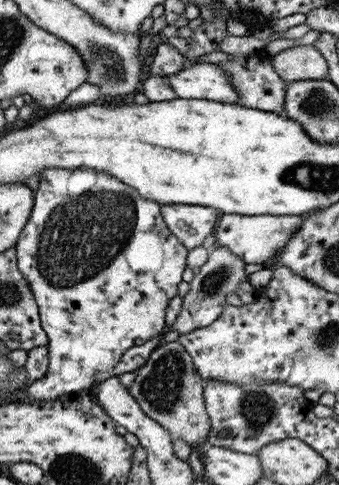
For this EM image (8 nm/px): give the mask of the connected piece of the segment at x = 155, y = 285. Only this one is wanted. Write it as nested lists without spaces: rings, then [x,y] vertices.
[[[46,169],[41,173],[40,186],[36,190],[34,205],[30,212],[27,224],[24,226],[18,238],[16,249],[16,261],[18,269],[22,272],[22,277],[30,285],[30,291],[34,293],[35,304],[38,304],[38,313],[42,330],[47,334],[49,342],[49,364],[43,378],[37,379],[36,383],[29,385],[27,389],[28,401],[30,403],[50,403],[59,400],[67,394],[81,391],[89,391],[94,386],[93,377],[98,374],[109,376],[113,374],[113,369],[118,365],[123,353],[135,345],[137,340],[148,341],[159,334],[163,335],[166,329],[165,314],[170,302],[177,297],[178,286],[182,282],[182,274],[187,268],[188,249],[182,242],[168,229],[161,214],[161,205],[149,201],[128,184],[123,184],[111,175],[106,173],[96,173],[94,169]]]

